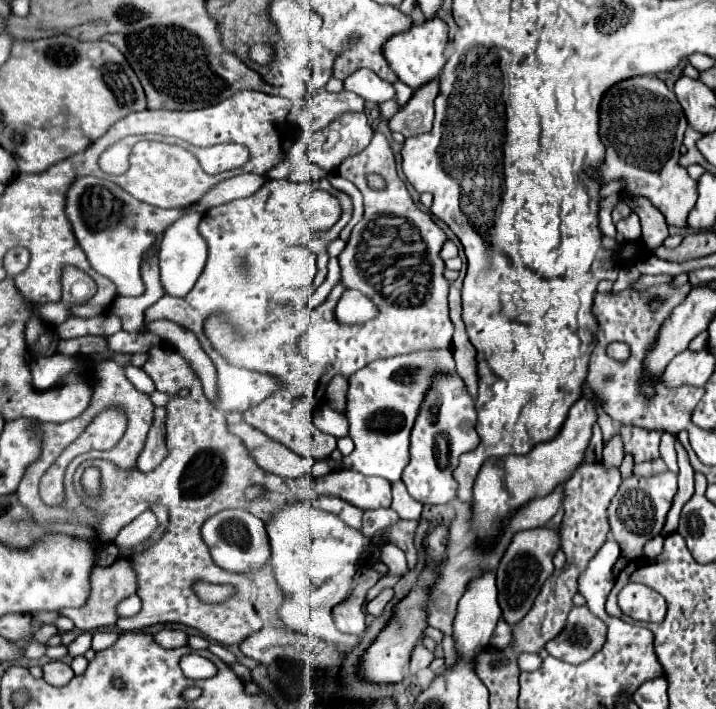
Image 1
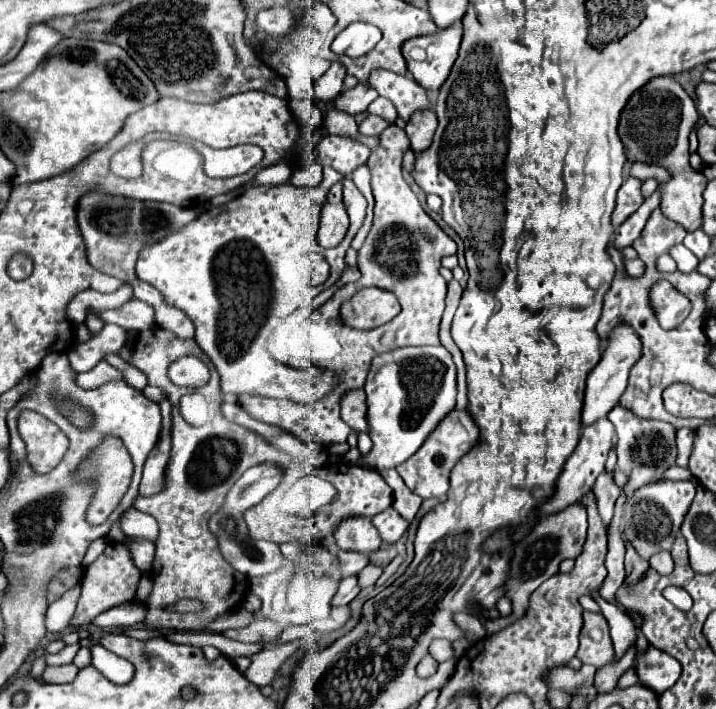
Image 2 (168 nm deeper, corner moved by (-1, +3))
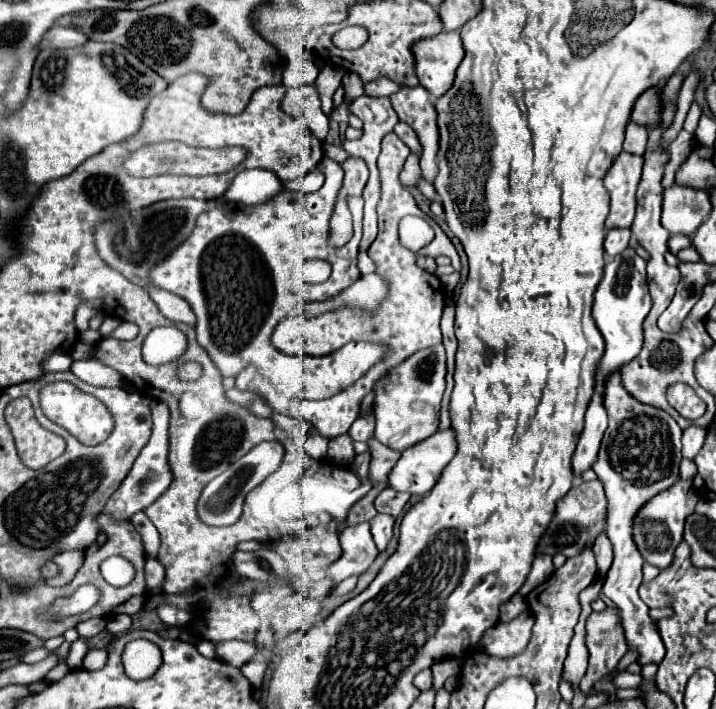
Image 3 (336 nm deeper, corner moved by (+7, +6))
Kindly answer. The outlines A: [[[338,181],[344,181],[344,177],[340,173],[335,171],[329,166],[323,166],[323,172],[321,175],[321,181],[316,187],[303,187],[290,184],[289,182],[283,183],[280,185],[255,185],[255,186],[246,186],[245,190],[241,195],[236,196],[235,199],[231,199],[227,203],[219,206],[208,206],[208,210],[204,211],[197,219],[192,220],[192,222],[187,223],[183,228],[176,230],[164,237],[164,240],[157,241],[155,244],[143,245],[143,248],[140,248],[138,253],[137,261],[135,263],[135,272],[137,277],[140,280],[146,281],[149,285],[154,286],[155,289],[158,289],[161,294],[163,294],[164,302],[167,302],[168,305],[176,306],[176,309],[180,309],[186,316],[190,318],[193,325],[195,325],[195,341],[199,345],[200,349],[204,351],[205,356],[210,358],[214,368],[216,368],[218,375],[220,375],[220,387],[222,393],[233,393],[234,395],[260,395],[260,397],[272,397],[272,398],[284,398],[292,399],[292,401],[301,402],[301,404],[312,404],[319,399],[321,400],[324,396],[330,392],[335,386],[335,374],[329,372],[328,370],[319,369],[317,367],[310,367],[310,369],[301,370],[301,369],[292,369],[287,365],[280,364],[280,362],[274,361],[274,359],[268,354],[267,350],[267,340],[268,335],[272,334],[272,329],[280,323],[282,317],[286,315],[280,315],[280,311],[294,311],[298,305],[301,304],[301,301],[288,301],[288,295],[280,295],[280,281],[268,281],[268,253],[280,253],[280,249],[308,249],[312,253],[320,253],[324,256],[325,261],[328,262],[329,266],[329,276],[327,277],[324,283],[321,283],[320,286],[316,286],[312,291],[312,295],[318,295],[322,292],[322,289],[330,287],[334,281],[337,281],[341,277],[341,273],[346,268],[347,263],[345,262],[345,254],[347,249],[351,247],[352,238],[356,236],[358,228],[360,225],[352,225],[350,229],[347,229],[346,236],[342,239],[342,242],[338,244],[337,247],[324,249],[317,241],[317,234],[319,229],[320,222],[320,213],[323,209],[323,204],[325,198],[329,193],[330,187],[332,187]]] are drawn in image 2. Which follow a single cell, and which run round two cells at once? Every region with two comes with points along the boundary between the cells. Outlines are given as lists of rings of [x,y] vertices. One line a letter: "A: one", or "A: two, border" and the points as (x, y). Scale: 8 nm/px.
A: one

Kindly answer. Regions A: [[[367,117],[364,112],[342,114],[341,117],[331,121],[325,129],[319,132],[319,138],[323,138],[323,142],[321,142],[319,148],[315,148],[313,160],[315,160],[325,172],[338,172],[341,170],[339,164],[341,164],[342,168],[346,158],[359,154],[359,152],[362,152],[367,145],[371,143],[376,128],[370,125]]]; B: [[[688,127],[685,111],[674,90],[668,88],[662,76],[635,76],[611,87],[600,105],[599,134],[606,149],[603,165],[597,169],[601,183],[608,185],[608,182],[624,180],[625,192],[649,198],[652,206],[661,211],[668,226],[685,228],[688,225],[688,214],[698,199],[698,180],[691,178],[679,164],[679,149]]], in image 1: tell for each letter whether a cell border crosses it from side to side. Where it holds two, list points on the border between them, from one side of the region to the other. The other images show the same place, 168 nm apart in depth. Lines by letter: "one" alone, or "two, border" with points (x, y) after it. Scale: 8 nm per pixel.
A: one
B: one

